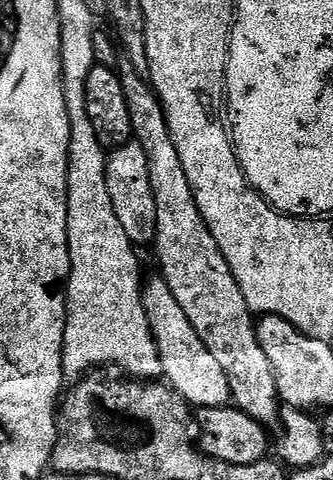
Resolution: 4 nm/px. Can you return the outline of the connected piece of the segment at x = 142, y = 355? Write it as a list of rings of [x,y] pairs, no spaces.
[[[85,118],[75,119],[70,130],[71,141],[78,142],[82,136],[82,160],[86,163],[86,176],[75,175],[72,180],[73,188],[70,194],[70,209],[68,210],[68,246],[70,247],[70,281],[66,283],[66,329],[64,330],[64,350],[62,351],[62,374],[67,381],[77,382],[90,372],[93,368],[98,368],[101,364],[115,364],[118,368],[123,368],[123,373],[129,374],[131,377],[137,378],[143,382],[154,382],[162,376],[162,367],[160,366],[160,354],[156,350],[156,342],[154,335],[150,329],[150,323],[146,317],[146,311],[142,305],[142,284],[138,276],[134,272],[130,272],[130,251],[132,245],[125,238],[117,238],[118,240],[106,240],[106,228],[112,230],[120,229],[120,218],[116,218],[116,210],[112,210],[112,198],[108,194],[108,182],[106,181],[106,158],[107,149],[102,147],[100,138],[96,134],[96,126],[92,126],[92,122]]]

